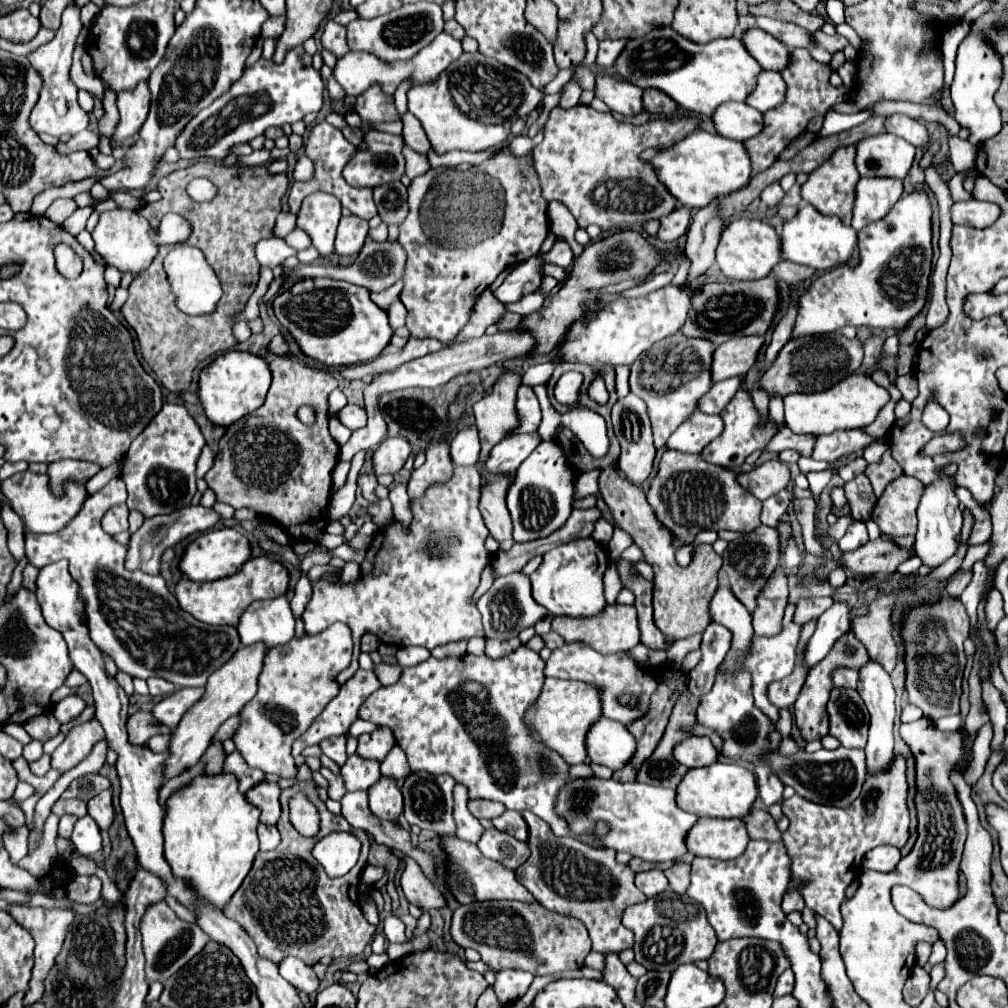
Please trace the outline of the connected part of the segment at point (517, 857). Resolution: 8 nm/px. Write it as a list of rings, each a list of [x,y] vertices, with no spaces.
[[[497,829],[485,831],[483,837],[479,839],[477,847],[487,859],[499,861],[501,865],[505,865],[507,869],[513,869],[513,871],[519,865],[523,865],[523,861],[527,861],[527,857],[529,857],[529,845],[527,843],[519,843],[511,835],[497,831]]]

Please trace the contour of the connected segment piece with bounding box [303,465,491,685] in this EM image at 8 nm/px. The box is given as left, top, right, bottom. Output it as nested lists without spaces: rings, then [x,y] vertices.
[[[475,465],[469,467],[455,467],[451,481],[443,485],[431,485],[427,493],[419,499],[411,499],[409,507],[413,511],[413,519],[407,527],[401,521],[393,521],[391,525],[379,531],[361,563],[359,577],[353,583],[345,583],[341,573],[335,573],[335,579],[321,579],[313,583],[313,597],[303,611],[305,631],[319,633],[335,621],[343,621],[353,631],[353,661],[351,665],[337,675],[337,681],[343,685],[351,679],[359,669],[358,658],[361,653],[361,637],[365,633],[373,633],[385,645],[419,645],[433,649],[437,645],[445,645],[457,639],[471,639],[483,635],[481,615],[475,605],[469,605],[469,597],[475,593],[479,585],[479,577],[483,569],[491,561],[491,553],[485,549],[485,539],[489,535],[483,517],[477,509],[479,503],[479,485],[481,477]]]

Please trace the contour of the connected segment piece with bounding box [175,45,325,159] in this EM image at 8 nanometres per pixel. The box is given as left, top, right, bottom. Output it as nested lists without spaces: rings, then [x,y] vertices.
[[[301,45],[291,49],[281,63],[259,59],[257,63],[245,67],[243,77],[235,81],[223,97],[217,97],[211,107],[199,111],[189,121],[183,133],[179,133],[175,149],[181,159],[225,159],[235,145],[249,143],[271,125],[281,127],[283,123],[301,121],[307,113],[319,113],[323,105],[323,89],[325,83],[319,71],[311,67],[311,57]]]

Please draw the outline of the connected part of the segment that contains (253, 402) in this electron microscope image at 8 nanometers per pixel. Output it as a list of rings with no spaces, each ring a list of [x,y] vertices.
[[[227,351],[201,371],[197,395],[207,419],[215,425],[227,427],[243,419],[247,413],[255,411],[259,405],[263,405],[269,385],[271,385],[271,373],[261,357],[245,351]]]

